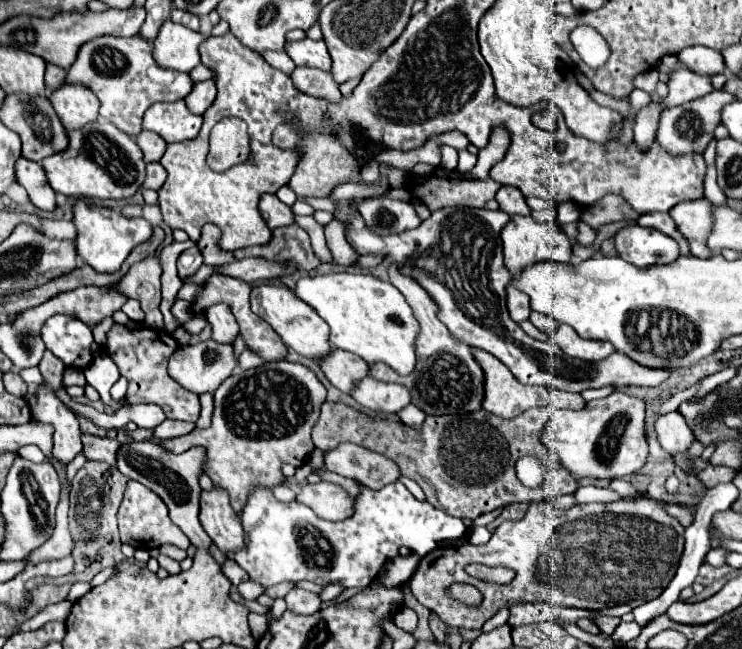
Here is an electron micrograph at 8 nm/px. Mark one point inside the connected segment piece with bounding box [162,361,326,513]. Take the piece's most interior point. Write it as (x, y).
(262, 419)

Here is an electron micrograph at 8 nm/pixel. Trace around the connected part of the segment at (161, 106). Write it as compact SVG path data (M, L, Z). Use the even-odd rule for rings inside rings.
M184 101L154 103L144 115L144 129L156 131L166 143L194 139L200 131L202 117L190 113Z

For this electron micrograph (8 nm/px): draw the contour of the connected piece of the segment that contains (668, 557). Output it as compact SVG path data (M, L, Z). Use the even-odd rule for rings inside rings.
M650 497L574 505L568 511L558 511L546 501L530 503L522 519L504 521L486 545L438 547L422 557L410 579L410 591L448 627L456 629L482 629L494 613L516 603L552 603L592 611L620 603L638 607L656 599L668 587L682 557L684 527L676 517L668 515L666 505L668 503ZM470 563L508 567L514 569L516 577L508 585L484 583L466 573L466 565ZM450 583L476 585L484 593L482 607L472 609L454 603L454 599L444 593Z

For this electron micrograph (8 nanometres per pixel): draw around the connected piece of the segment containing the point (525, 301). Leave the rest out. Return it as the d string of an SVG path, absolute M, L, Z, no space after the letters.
M508 285L508 311L510 311L510 317L514 319L514 321L526 321L528 317L530 317L530 311L532 311L532 307L530 307L530 299L526 297L526 293L522 293L522 291L518 291L516 287L512 287L512 285Z

